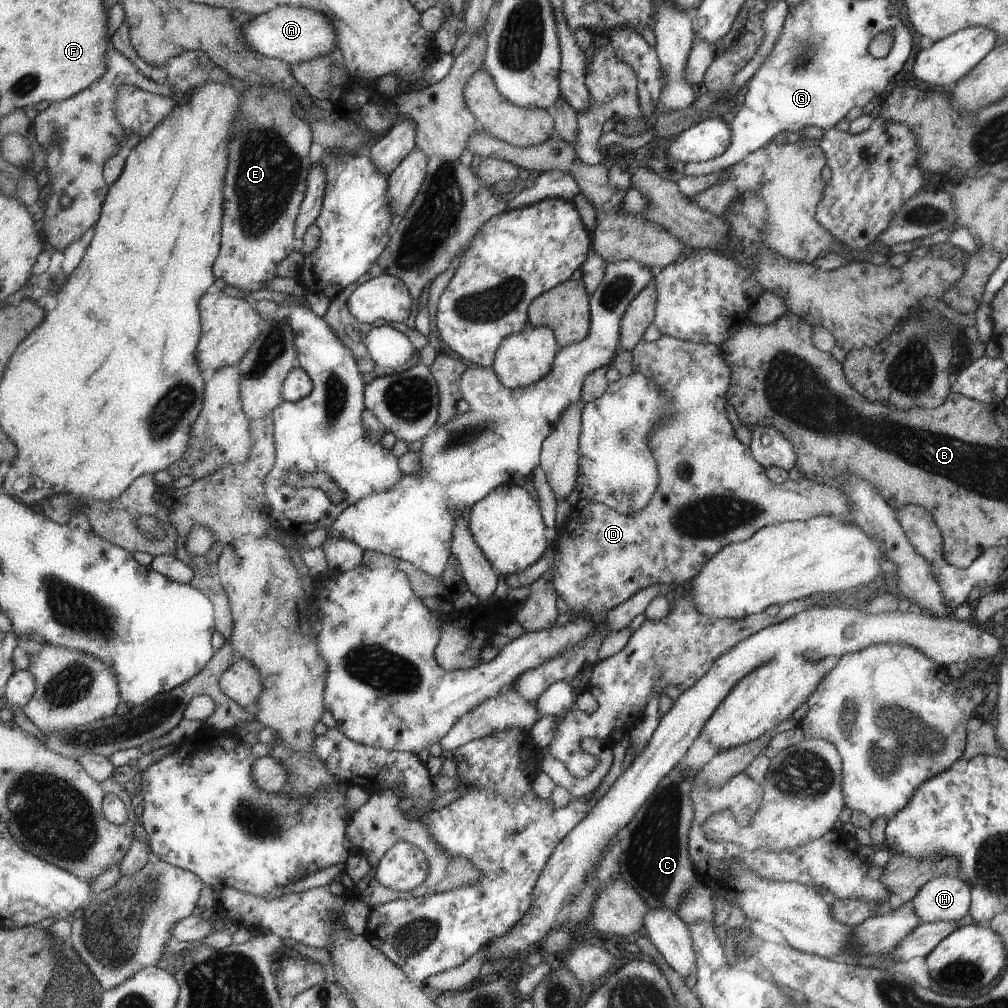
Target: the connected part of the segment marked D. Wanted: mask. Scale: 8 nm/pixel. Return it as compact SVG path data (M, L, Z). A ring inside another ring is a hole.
M661 335L651 342L642 338L630 352L633 371L653 378L663 392L673 398L677 414L671 420L663 420L661 426L649 436L649 448L653 450L653 458L657 462L659 484L646 507L633 514L620 514L579 498L570 508L565 523L558 529L551 568L552 584L559 600L563 600L563 607L571 608L571 616L603 616L643 588L655 584L679 586L691 581L721 548L749 539L753 532L771 524L803 521L821 514L839 516L841 520L854 524L851 505L841 488L821 485L803 477L772 484L766 478L765 469L752 457L751 450L735 438L725 416L725 388L732 380L732 370L724 359L722 346Z

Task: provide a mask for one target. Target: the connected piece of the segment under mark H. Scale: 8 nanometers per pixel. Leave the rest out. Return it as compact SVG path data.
M937 876L929 880L903 906L915 910L921 923L956 922L968 914L972 900L971 886L961 878Z

